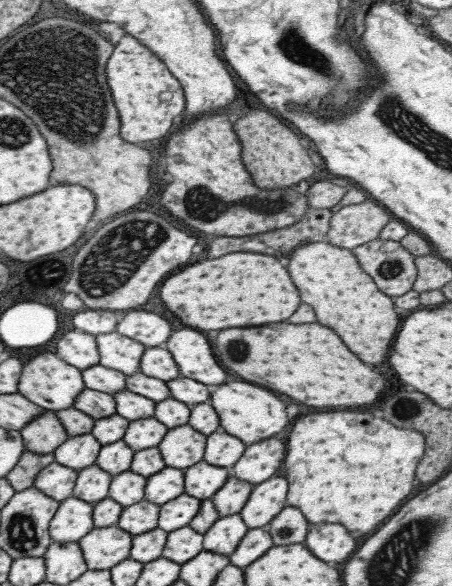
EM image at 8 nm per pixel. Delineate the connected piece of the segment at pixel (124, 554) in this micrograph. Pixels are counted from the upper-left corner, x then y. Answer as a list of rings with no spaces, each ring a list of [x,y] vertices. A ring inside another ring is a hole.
[[[116,525],[94,527],[80,540],[88,570],[111,570],[131,554],[133,535],[119,529]]]

